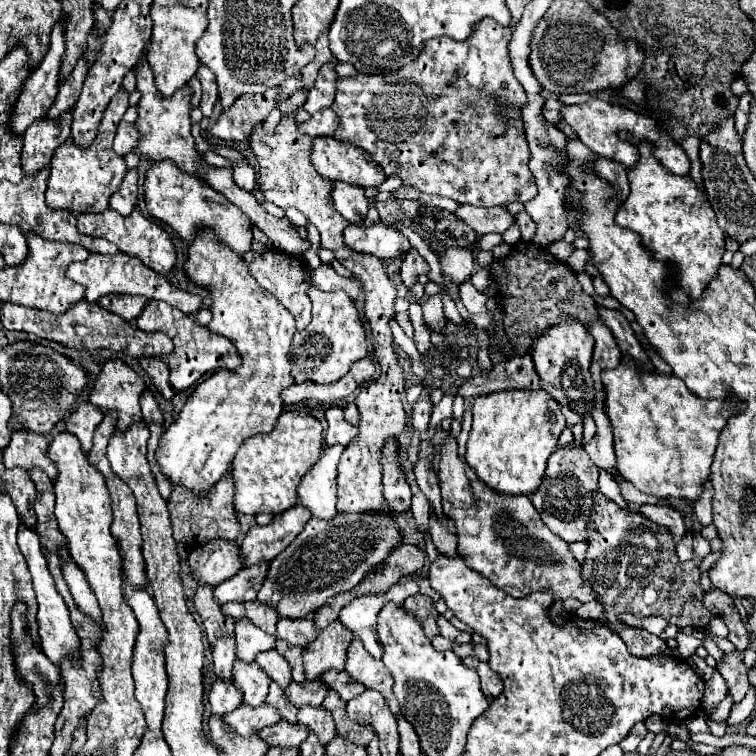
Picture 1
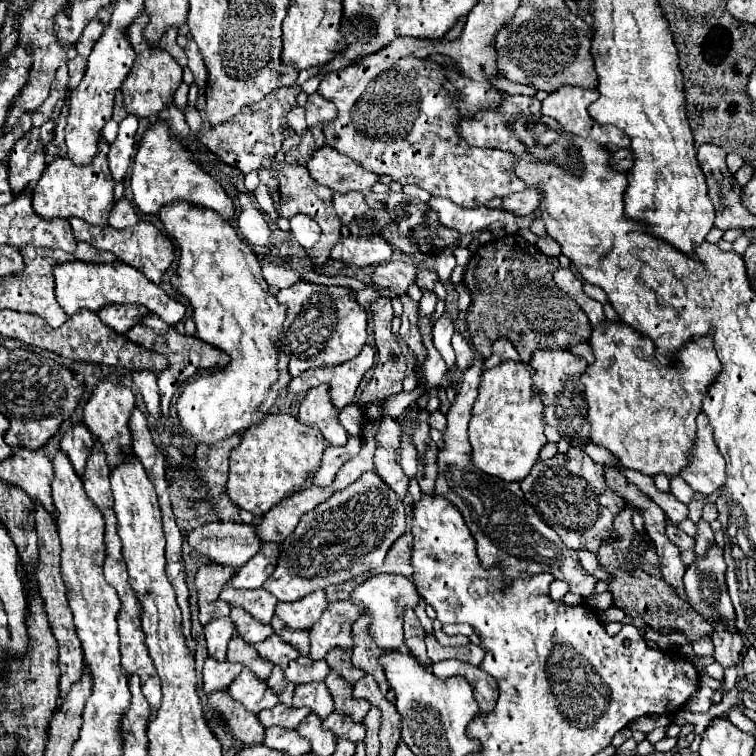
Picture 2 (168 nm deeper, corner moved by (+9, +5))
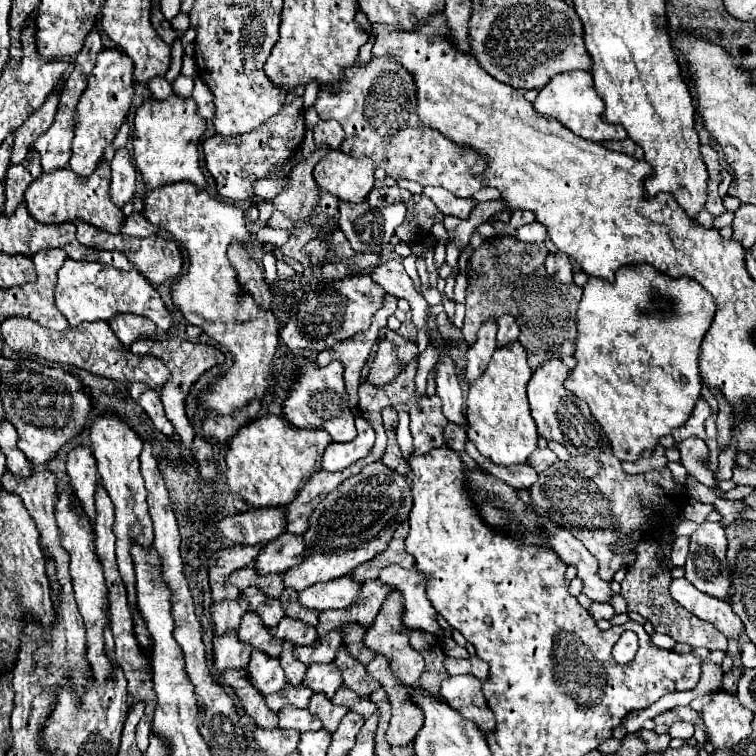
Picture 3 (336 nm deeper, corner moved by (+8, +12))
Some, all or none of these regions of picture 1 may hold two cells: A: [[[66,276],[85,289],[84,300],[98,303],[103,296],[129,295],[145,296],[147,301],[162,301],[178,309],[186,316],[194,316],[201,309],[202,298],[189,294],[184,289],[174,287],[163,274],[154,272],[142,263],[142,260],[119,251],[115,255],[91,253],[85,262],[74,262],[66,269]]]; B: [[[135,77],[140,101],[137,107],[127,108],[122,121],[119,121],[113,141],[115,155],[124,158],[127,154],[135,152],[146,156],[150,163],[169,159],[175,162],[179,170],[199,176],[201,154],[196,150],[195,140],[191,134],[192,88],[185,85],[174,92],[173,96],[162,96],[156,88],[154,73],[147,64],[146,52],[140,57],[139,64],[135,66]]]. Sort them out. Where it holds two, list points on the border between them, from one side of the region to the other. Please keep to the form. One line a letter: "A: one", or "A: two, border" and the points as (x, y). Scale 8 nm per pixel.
A: one
B: two, border (137, 107), (135, 124), (138, 129), (139, 138), (134, 148), (135, 151)

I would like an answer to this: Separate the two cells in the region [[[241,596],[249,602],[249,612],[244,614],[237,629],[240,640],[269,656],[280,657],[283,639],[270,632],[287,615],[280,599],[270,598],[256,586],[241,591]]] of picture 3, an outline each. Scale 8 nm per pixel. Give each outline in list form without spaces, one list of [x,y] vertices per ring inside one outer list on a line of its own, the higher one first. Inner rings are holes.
[[[250,586],[250,588],[241,591],[241,596],[249,602],[249,610],[258,613],[268,629],[277,626],[280,620],[287,615],[280,599],[270,598],[256,586]]]
[[[253,610],[244,614],[237,632],[240,640],[250,644],[255,650],[263,650],[269,656],[280,657],[283,639],[273,636],[262,618]]]

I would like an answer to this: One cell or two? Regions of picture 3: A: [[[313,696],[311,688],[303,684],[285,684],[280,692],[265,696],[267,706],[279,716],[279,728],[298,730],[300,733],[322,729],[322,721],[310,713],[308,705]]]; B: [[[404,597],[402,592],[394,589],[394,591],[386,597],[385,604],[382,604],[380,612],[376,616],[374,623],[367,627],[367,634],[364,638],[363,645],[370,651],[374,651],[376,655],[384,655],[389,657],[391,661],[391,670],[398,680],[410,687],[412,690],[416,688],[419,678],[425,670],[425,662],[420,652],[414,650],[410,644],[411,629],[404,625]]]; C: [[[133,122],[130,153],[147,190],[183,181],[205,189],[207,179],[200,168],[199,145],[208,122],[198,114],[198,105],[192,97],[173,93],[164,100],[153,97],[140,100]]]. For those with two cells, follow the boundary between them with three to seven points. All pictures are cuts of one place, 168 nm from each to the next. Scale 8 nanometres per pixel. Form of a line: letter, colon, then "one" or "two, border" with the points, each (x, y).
A: two, border (306, 708), (287, 703), (277, 713)
B: one
C: one

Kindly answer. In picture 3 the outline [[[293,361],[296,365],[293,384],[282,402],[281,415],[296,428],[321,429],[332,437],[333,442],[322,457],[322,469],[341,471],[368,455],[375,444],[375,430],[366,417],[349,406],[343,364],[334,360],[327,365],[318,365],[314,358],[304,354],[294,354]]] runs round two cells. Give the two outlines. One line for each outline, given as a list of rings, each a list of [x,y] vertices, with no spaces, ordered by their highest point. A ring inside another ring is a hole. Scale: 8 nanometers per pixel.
[[[294,354],[296,369],[293,384],[286,399],[282,402],[282,416],[287,423],[300,429],[321,429],[336,443],[348,443],[357,436],[355,410],[349,406],[344,372],[340,361],[334,360],[327,365],[318,365],[314,358],[304,354]]]
[[[354,412],[357,436],[348,443],[332,442],[322,457],[322,469],[329,472],[342,470],[364,458],[375,444],[373,425],[361,413]]]

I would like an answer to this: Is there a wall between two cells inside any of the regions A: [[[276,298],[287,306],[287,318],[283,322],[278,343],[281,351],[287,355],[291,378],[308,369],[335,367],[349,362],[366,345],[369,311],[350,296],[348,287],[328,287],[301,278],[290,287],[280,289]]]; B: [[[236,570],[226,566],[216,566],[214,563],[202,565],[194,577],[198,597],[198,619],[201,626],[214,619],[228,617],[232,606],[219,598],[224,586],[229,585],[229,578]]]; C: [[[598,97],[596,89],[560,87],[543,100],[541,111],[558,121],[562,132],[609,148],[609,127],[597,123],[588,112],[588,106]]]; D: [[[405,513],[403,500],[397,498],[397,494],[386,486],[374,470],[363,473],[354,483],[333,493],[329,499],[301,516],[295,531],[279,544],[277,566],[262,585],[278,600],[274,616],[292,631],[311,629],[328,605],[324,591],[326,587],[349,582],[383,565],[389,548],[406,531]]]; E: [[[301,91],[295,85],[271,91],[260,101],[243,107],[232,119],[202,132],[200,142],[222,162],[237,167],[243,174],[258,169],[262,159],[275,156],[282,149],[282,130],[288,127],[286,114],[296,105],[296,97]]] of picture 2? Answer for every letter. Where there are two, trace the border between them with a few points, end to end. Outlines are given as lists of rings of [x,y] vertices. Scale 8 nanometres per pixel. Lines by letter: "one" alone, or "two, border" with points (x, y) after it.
A: one
B: one
C: one
D: two, border (323, 590), (317, 589), (296, 601), (278, 602)
E: one

